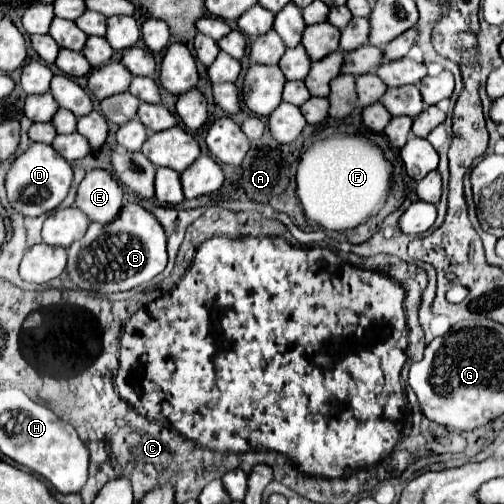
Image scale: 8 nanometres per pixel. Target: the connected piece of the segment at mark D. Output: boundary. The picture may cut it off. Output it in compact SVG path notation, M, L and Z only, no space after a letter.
M30 144L30 148L20 154L6 174L6 196L12 208L24 218L36 218L54 212L66 198L72 184L72 166L54 152L48 144Z

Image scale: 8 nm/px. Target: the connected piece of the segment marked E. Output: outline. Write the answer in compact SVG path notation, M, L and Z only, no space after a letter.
M90 170L78 186L76 206L90 222L112 222L122 208L122 188L106 170Z

